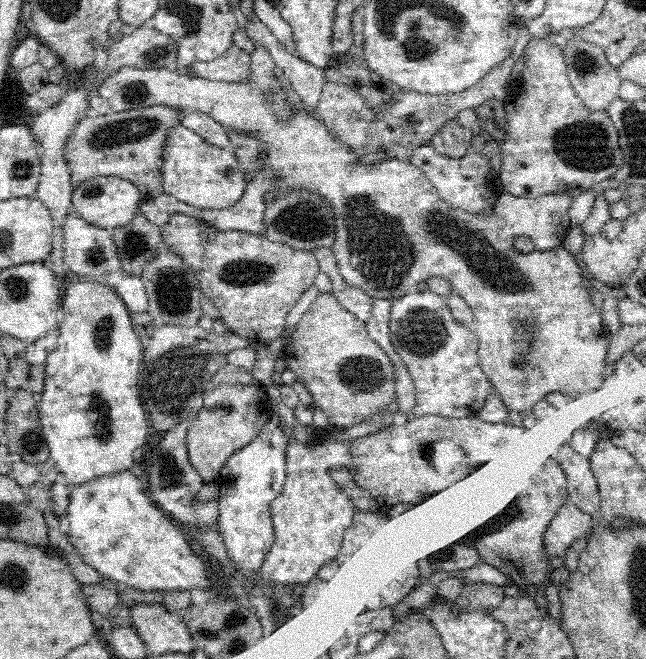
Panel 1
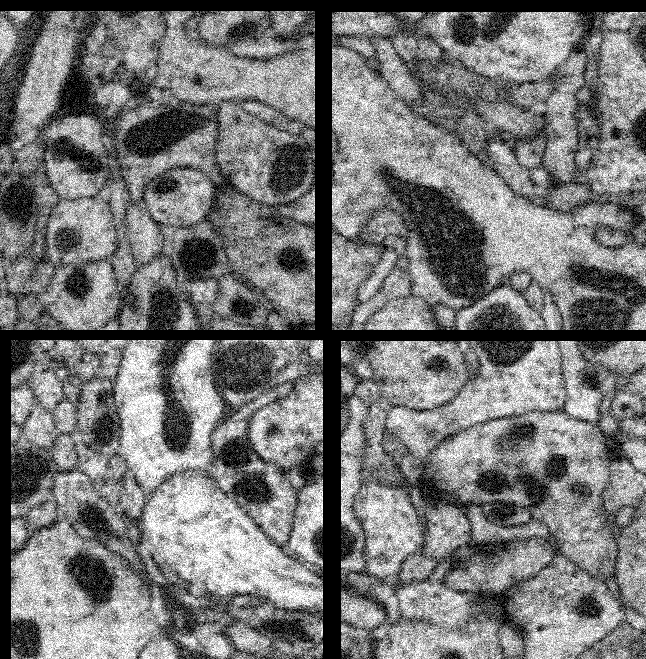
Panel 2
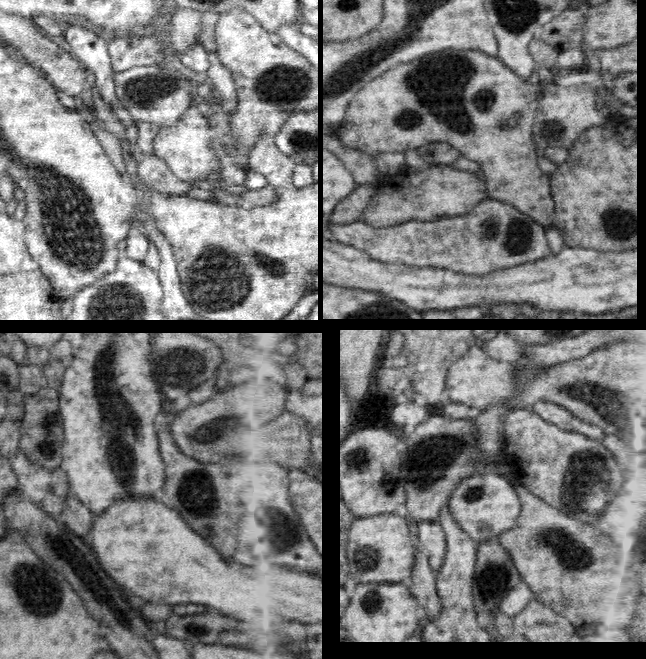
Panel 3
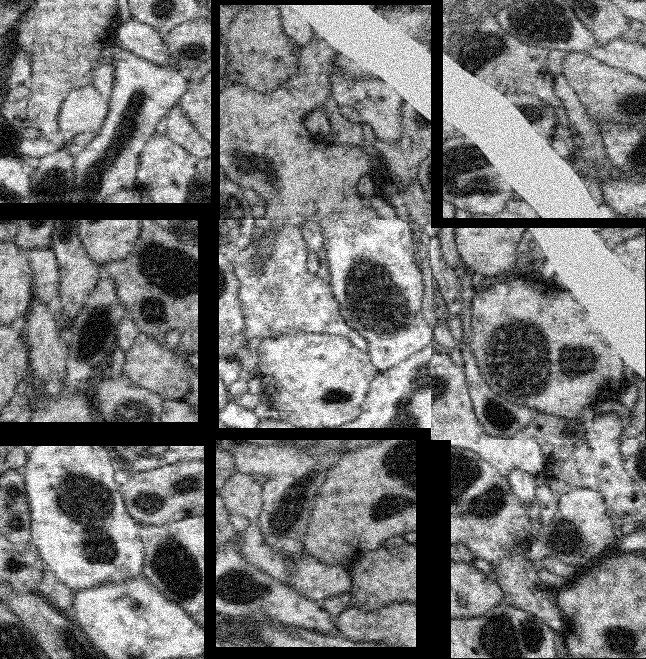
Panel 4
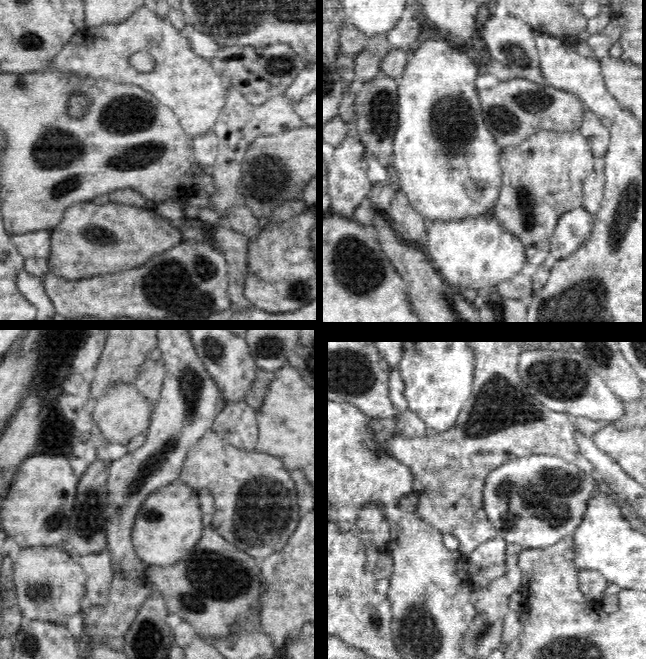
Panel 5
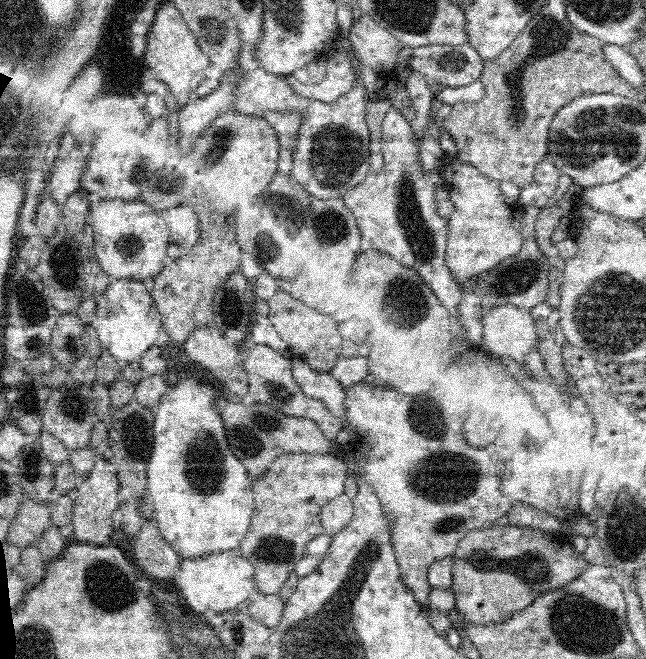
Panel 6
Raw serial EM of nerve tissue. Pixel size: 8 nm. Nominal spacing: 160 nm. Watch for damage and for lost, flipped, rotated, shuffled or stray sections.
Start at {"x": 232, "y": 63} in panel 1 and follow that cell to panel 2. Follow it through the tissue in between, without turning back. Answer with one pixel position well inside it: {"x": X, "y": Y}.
{"x": 266, "y": 46}

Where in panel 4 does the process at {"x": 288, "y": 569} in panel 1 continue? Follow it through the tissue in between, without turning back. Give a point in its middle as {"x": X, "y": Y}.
{"x": 313, "y": 580}

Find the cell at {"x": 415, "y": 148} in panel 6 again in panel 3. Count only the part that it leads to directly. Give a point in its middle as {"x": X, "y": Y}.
{"x": 0, "y": 243}

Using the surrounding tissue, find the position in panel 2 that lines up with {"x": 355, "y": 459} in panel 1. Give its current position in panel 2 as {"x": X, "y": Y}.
{"x": 437, "y": 456}

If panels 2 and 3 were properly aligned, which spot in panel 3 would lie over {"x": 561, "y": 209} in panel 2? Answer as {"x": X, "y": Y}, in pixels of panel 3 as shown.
{"x": 174, "y": 176}

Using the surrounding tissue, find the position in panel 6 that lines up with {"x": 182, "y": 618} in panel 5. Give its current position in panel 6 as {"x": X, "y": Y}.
{"x": 265, "y": 271}

